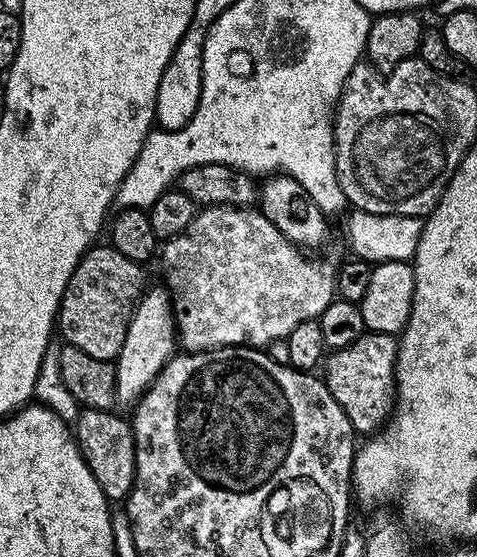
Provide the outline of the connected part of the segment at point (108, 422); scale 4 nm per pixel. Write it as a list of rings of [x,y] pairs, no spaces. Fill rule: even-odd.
[[[82,409],[77,415],[75,437],[87,468],[91,468],[91,476],[95,476],[105,497],[113,504],[124,503],[137,475],[132,421],[128,417],[120,418],[113,410]]]

